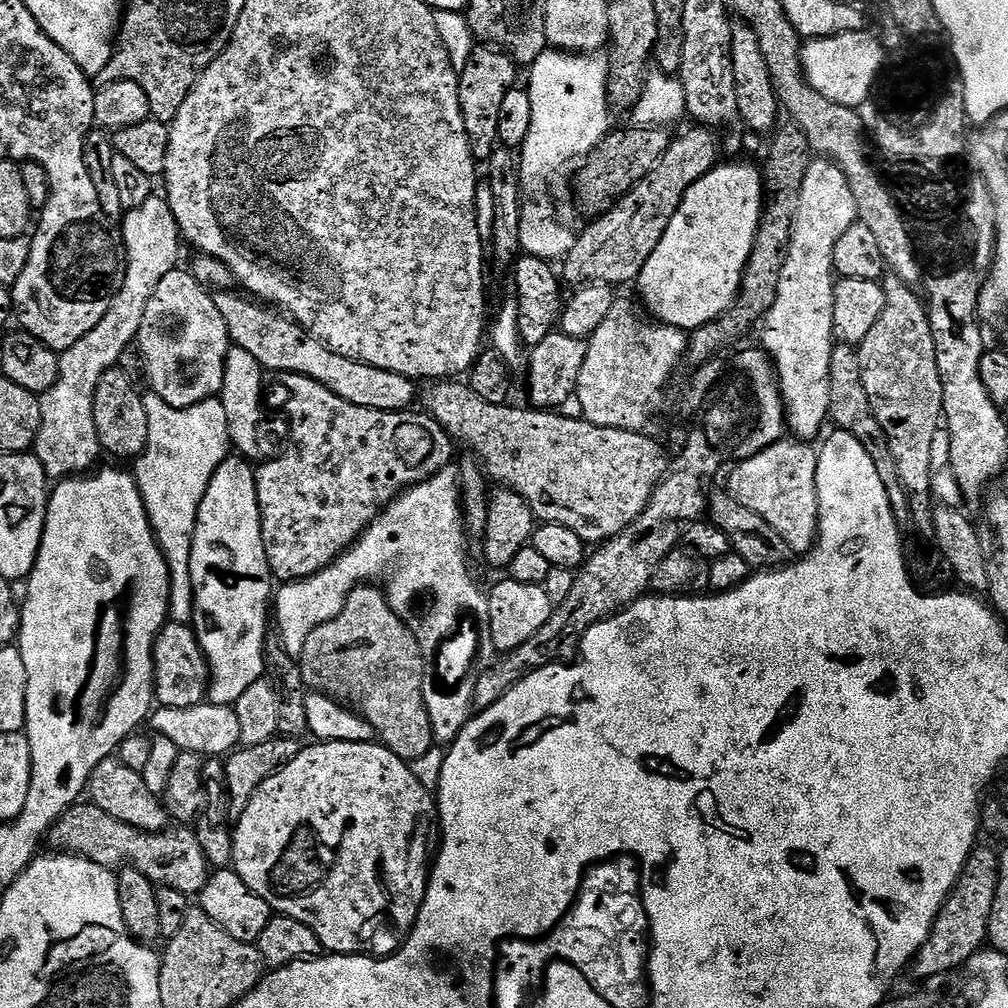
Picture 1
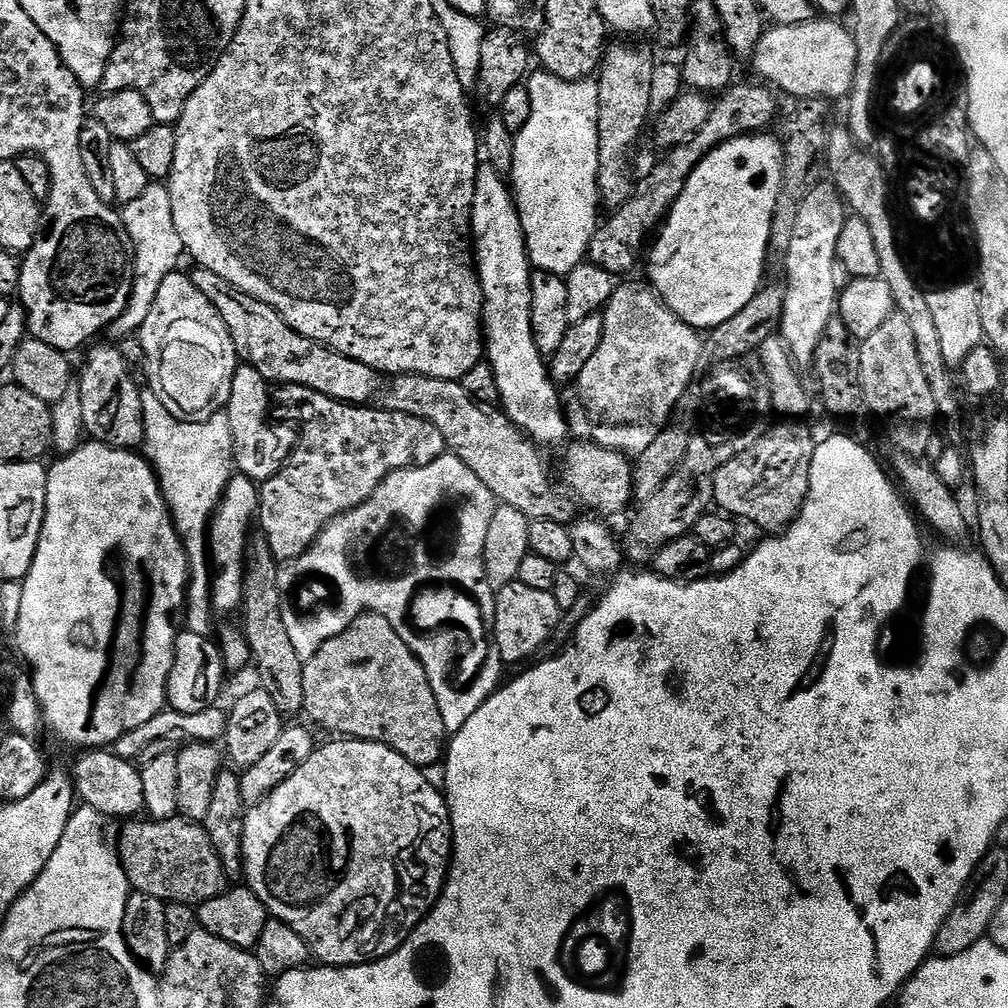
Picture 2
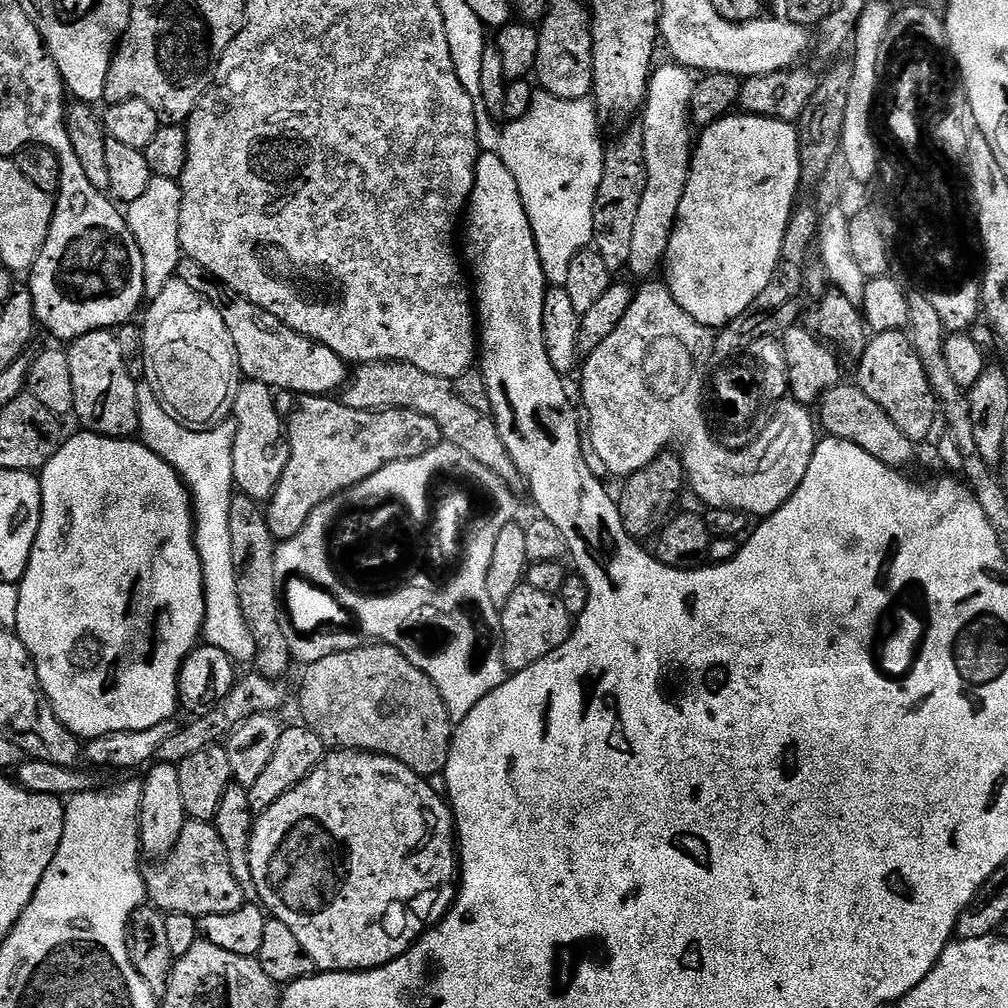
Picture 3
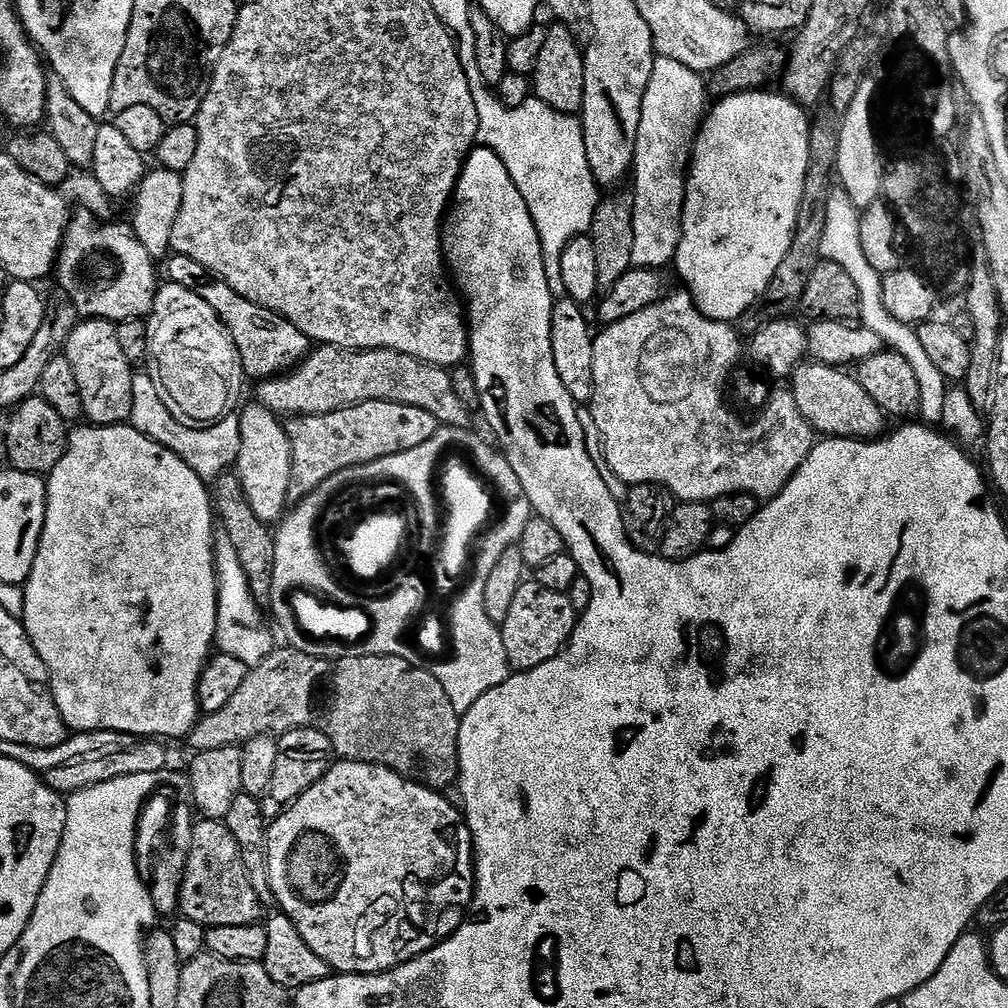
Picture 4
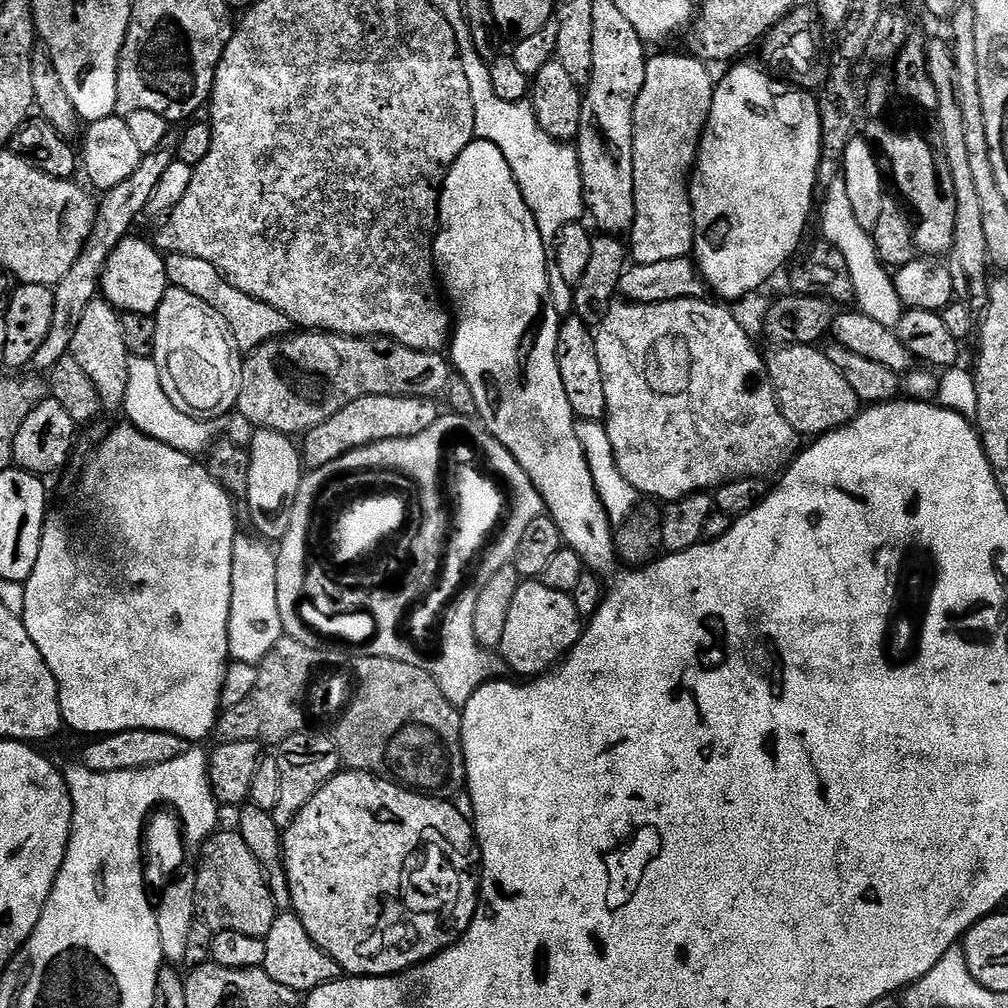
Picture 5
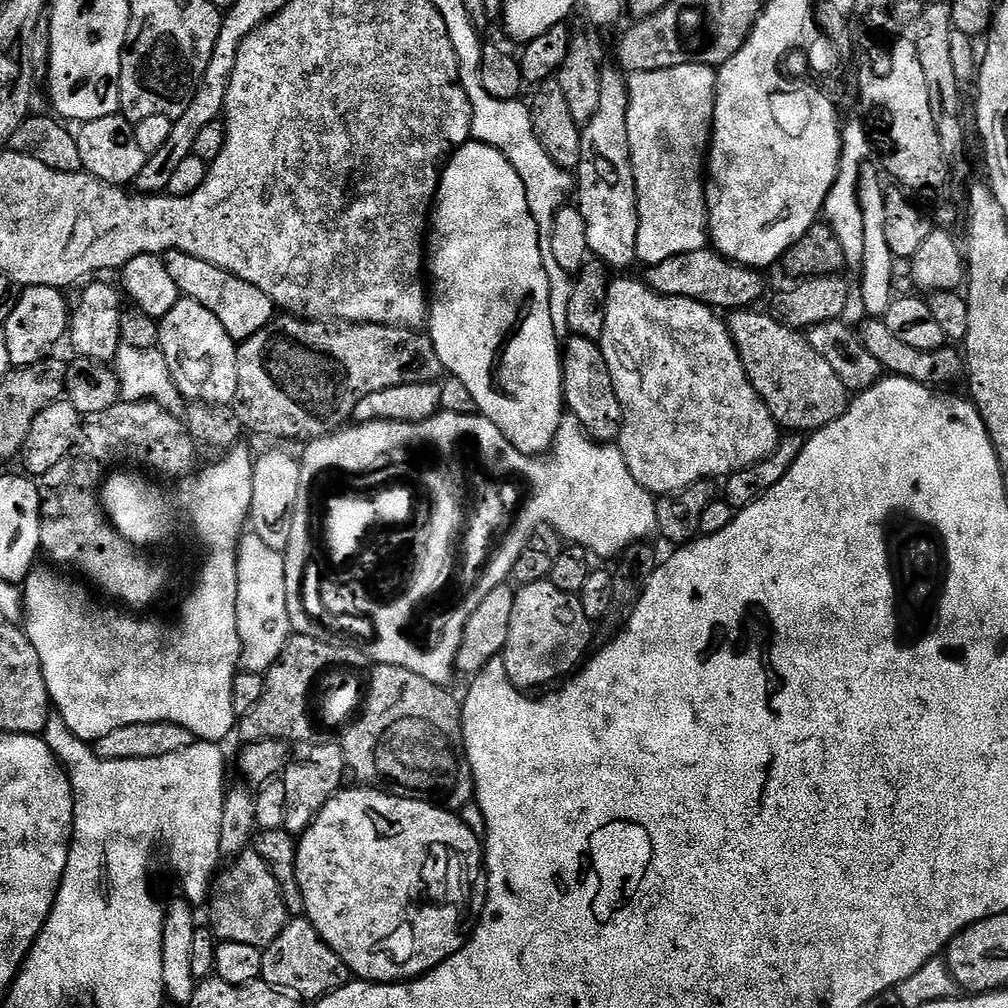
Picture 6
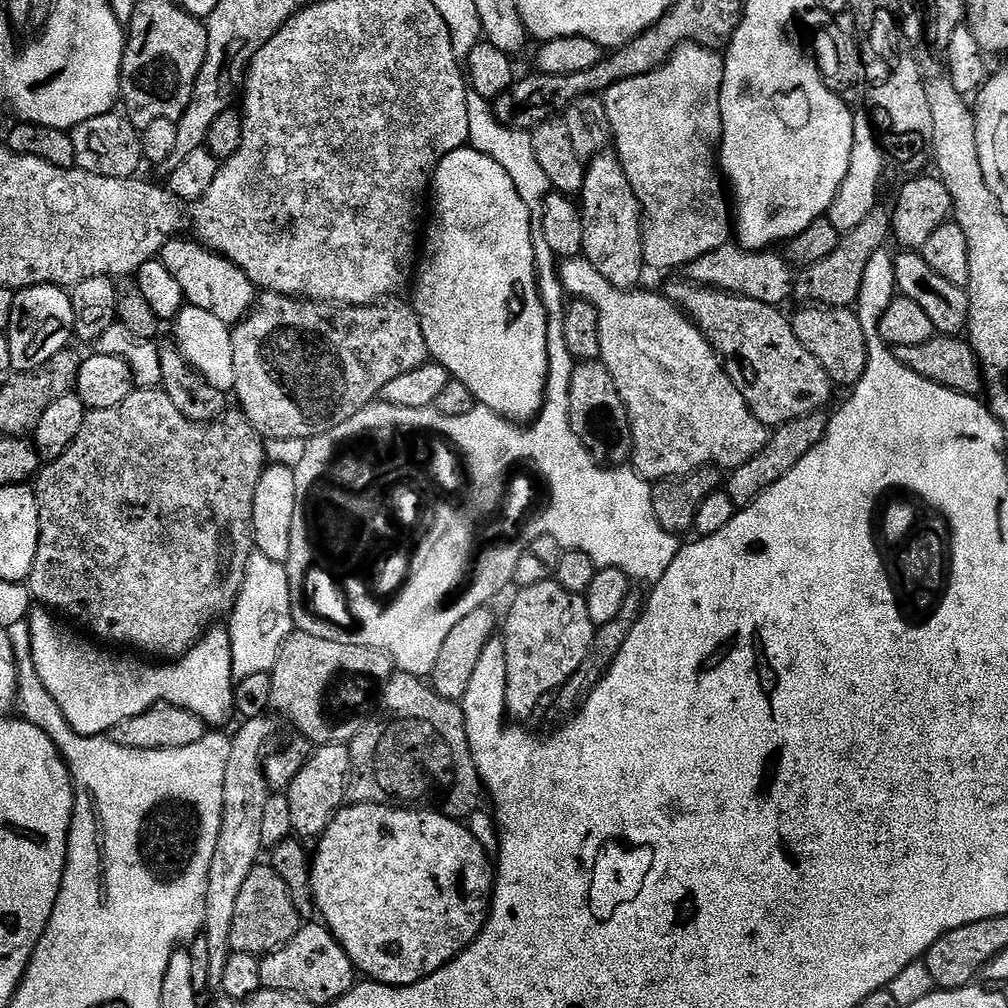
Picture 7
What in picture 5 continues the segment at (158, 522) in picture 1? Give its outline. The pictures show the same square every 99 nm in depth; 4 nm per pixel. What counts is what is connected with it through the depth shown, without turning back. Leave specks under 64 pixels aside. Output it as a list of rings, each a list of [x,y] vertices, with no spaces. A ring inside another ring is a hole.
[[[133,356],[129,359],[122,412],[123,415],[128,415],[127,423],[131,427],[138,429],[139,432],[145,432],[150,438],[179,452],[203,453],[210,449],[221,435],[219,423],[182,414],[182,410],[178,410],[178,406],[174,406],[174,402],[166,398],[166,390],[162,390],[162,378],[158,374],[158,366],[151,356]],[[240,534],[234,542],[228,655],[232,660],[259,666],[284,635],[284,627],[282,614],[278,614],[277,553],[273,549],[271,552],[268,549],[271,547],[263,539],[255,539],[247,540],[244,534]]]

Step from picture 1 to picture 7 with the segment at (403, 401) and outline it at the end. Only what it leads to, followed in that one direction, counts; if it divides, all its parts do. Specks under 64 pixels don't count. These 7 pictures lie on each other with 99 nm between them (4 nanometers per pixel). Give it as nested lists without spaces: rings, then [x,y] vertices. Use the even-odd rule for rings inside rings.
[[[177,238],[166,242],[158,259],[162,266],[166,266],[166,270],[170,270],[178,286],[182,286],[185,301],[193,308],[214,314],[218,322],[229,326],[239,324],[251,313],[258,299],[256,285],[250,282],[250,278],[246,278],[246,274],[242,274],[238,266],[234,266],[234,262],[230,262],[225,256],[216,255],[211,248],[205,248],[195,238]]]

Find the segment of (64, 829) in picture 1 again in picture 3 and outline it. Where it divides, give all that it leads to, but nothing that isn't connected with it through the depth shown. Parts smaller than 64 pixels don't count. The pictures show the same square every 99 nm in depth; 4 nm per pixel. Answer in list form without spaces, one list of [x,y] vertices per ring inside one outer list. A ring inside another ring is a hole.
[[[190,820],[184,823],[178,842],[163,859],[157,859],[142,872],[147,899],[161,912],[190,914],[197,918],[210,914],[230,914],[246,903],[246,893],[234,878],[230,868],[230,854],[218,834],[215,823],[206,820]]]

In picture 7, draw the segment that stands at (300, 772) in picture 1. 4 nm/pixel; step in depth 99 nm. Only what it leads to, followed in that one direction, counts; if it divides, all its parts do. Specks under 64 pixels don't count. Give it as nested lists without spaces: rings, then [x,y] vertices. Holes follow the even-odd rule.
[[[354,804],[341,807],[328,828],[318,838],[320,844],[314,848],[312,862],[312,899],[316,902],[319,919],[334,934],[334,938],[346,950],[350,962],[357,973],[364,972],[369,981],[377,984],[392,984],[404,988],[407,984],[417,984],[422,978],[434,974],[444,964],[449,964],[456,955],[466,951],[476,941],[478,934],[488,921],[488,909],[492,906],[494,887],[494,864],[489,852],[474,838],[471,830],[461,821],[451,820],[440,812],[417,810],[412,806],[393,806],[390,804]]]

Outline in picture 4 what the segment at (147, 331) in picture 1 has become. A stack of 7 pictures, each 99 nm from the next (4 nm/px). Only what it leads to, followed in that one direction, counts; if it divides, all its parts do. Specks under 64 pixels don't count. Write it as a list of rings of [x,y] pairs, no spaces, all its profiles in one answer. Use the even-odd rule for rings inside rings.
[[[164,282],[157,287],[156,301],[147,321],[148,355],[150,365],[152,364],[150,375],[158,390],[158,398],[166,402],[166,410],[170,410],[176,420],[193,426],[214,424],[223,416],[229,415],[241,403],[240,391],[244,388],[246,377],[238,346],[234,346],[234,338],[230,338],[218,314],[214,314],[214,310],[210,310],[210,306],[206,306],[206,302],[198,298],[198,294],[186,290],[186,286]]]

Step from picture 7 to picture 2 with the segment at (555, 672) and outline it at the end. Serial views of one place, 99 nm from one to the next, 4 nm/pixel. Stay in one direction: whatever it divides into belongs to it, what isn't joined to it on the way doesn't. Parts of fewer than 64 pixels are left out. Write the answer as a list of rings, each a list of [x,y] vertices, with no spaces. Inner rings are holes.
[[[519,582],[508,584],[496,592],[494,606],[494,638],[496,652],[503,658],[505,665],[520,664],[523,660],[531,661],[536,651],[551,638],[560,624],[562,613],[558,602],[554,602],[551,592],[533,590]]]

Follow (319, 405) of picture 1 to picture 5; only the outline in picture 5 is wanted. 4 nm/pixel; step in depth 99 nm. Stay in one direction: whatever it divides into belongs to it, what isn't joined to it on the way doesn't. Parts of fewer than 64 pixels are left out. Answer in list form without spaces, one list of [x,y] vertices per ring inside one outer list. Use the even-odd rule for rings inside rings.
[[[367,396],[366,398],[358,398],[354,402],[350,402],[350,406],[342,406],[342,410],[338,410],[338,414],[334,414],[334,418],[326,418],[326,422],[322,422],[318,426],[314,426],[310,431],[303,433],[303,467],[308,470],[321,468],[346,454],[350,454],[354,450],[365,448],[371,444],[386,442],[387,440],[414,438],[418,434],[422,434],[424,430],[429,430],[430,426],[440,419],[442,409],[436,404],[439,403],[435,399],[423,400],[421,396]]]

